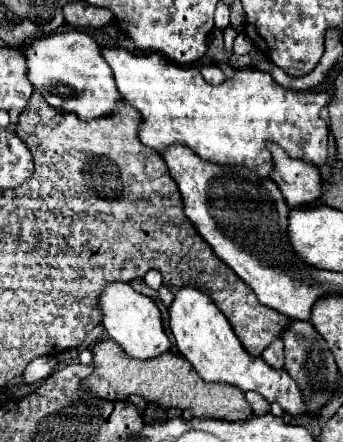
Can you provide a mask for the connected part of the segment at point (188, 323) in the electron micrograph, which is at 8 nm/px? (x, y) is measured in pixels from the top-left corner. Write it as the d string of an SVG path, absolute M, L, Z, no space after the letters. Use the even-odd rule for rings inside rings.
M182 288L174 294L172 304L168 306L168 326L174 334L180 354L196 368L202 380L222 382L238 386L244 392L258 392L268 402L278 402L292 416L304 414L304 400L298 384L290 378L286 370L270 368L260 356L250 356L234 334L228 318L218 310L218 306L198 288Z

